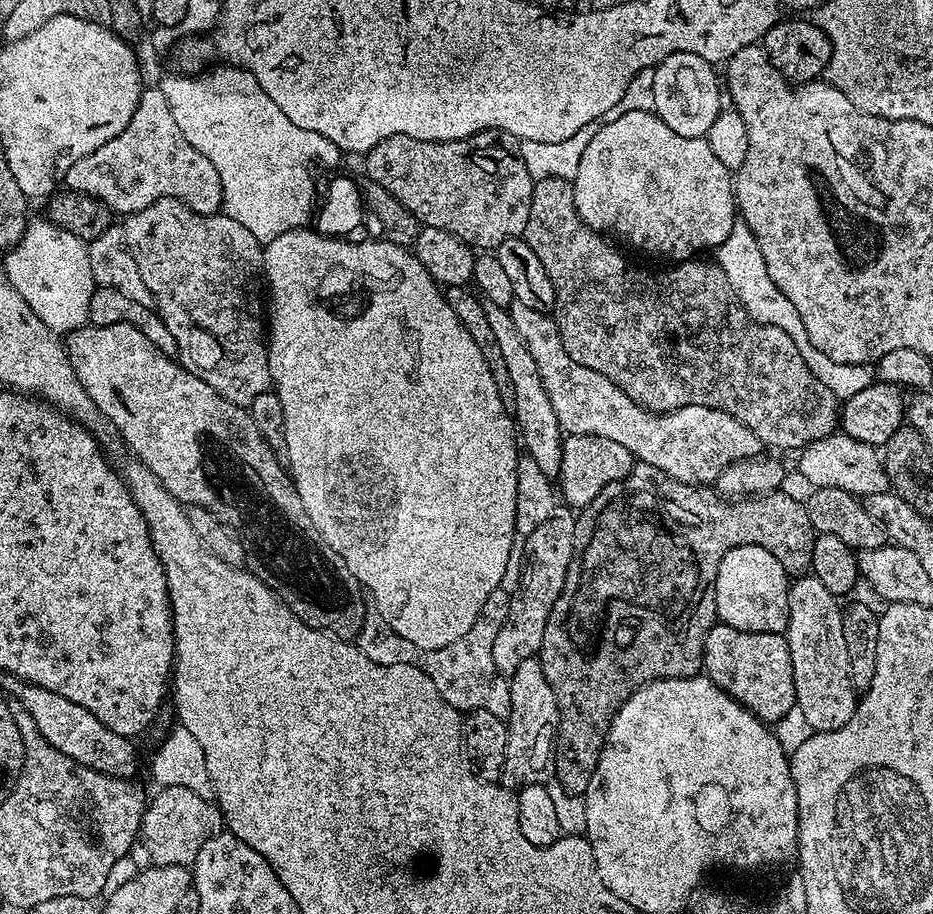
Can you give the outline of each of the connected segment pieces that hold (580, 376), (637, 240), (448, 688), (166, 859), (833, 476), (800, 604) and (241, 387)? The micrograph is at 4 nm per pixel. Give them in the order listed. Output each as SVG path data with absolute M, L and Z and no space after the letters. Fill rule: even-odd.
M519 302L513 303L510 311L514 327L518 330L522 342L526 342L530 354L534 354L534 362L538 362L538 374L542 374L546 394L554 406L554 414L567 435L594 434L598 438L611 438L614 442L626 446L626 450L630 450L632 457L639 463L658 466L666 474L670 474L670 478L678 478L680 482L705 486L717 480L732 463L761 455L760 439L756 437L754 430L738 422L738 418L722 410L714 410L710 406L686 406L673 412L650 412L633 402L621 388L614 386L614 382L610 382L606 374L598 374L598 370L590 370L574 362L574 358L566 354L562 338L558 334L558 326L549 313L530 310L530 306ZM657 436L660 436L660 444L653 441Z
M634 110L633 113L622 115L615 122L610 122L609 124L601 123L597 134L586 145L584 153L580 155L578 174L570 183L574 194L574 206L578 210L582 222L586 222L588 228L593 228L595 232L601 234L611 234L617 241L619 241L618 239L625 240L626 243L633 244L638 251L645 252L648 256L665 256L668 259L665 261L668 262L679 262L699 257L701 254L707 253L704 252L707 248L708 251L715 250L722 242L726 242L727 236L730 235L730 230L734 230L734 226L738 223L733 173L722 163L718 162L717 155L710 150L705 137L682 138L682 134L674 134L674 130L670 130L670 126L666 126L666 122L662 122L662 118L658 118L655 111L643 112L642 110Z
M500 587L490 590L486 602L482 602L482 610L478 614L474 626L470 626L470 630L466 630L466 634L462 634L462 638L458 638L458 642L450 642L450 646L442 646L438 650L422 650L418 646L414 646L414 642L406 642L406 638L402 638L398 634L394 634L394 630L390 630L386 618L382 618L382 614L375 610L365 611L364 625L354 643L357 648L362 650L362 654L366 654L366 658L370 658L370 662L375 664L382 666L412 664L415 668L420 668L422 674L426 674L426 678L430 678L430 682L434 682L438 694L442 694L442 698L446 698L446 702L450 702L450 706L454 706L461 714L485 708L490 710L490 714L507 717L510 710L510 690L508 680L501 676L500 671L494 666L494 638L498 638L498 630L502 630L502 626L506 622L506 614L510 614L511 601L512 597L506 590L502 590Z
M186 786L160 788L157 796L147 801L144 817L140 823L139 843L144 843L144 852L153 865L182 866L188 868L196 863L202 842L225 831L224 816L209 797L199 796Z
M833 434L809 444L799 456L800 472L812 483L813 489L838 487L859 498L889 491L888 475L877 445L858 442L843 434Z
M800 574L791 581L788 589L788 630L786 639L792 655L792 673L794 674L794 690L796 691L796 707L804 711L810 722L813 733L838 730L854 718L854 710L858 693L854 690L854 682L850 682L850 658L846 658L846 637L842 634L844 613L841 601L818 578L811 574Z
M165 196L158 202L146 206L146 210L127 213L123 217L122 227L126 238L126 246L130 250L130 258L134 258L134 263L138 265L138 271L142 274L142 282L146 282L146 290L150 290L150 294L154 294L156 299L155 311L160 313L166 330L170 330L170 334L174 334L174 342L178 342L179 363L183 364L190 374L202 378L202 382L206 382L206 386L214 386L214 390L218 390L218 394L222 394L222 398L226 398L235 404L247 406L250 402L254 402L254 398L258 398L258 394L269 391L272 375L268 365L268 345L266 343L266 304L262 299L261 276L264 253L261 241L256 240L254 234L250 234L250 230L246 230L246 226L234 222L234 218L223 214L215 216L198 214L194 210L190 210L182 202Z

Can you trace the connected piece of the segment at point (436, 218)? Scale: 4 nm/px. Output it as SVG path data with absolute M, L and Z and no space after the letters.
M487 128L485 132L479 132L473 136L458 138L457 140L423 140L406 134L394 134L390 138L382 138L378 142L378 146L374 146L366 153L363 160L363 171L368 177L374 182L378 182L378 186L382 186L382 190L394 194L394 198L398 198L398 202L402 202L402 206L406 206L406 210L410 210L410 214L414 214L414 218L419 220L423 227L446 230L458 237L462 242L466 242L473 249L494 250L502 242L506 242L506 238L523 236L526 230L526 222L530 218L530 202L532 201L532 185L534 181L530 170L526 170L526 162L520 156L516 137L511 136L508 132L499 132L497 128Z

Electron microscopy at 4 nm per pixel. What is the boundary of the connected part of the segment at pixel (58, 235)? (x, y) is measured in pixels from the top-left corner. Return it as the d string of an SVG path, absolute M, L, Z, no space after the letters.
M46 218L33 219L23 238L3 253L2 266L10 286L22 294L22 302L46 322L51 332L67 334L83 328L90 314L90 294L98 286L90 270L88 245L74 234L54 226Z

